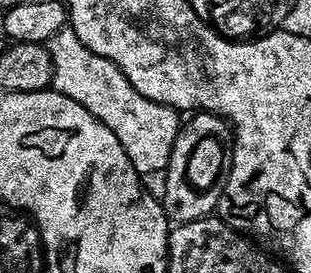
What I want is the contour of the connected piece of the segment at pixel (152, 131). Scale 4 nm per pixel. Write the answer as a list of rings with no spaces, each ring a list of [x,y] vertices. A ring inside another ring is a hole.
[[[65,26],[49,40],[47,52],[53,61],[53,77],[51,87],[65,97],[77,101],[105,129],[113,132],[113,137],[121,141],[129,161],[133,161],[133,169],[141,177],[166,172],[169,157],[173,153],[173,141],[177,141],[177,133],[181,126],[180,112],[169,105],[161,105],[133,89],[113,61],[93,53],[85,45],[81,45],[81,37],[71,31],[70,26]]]

